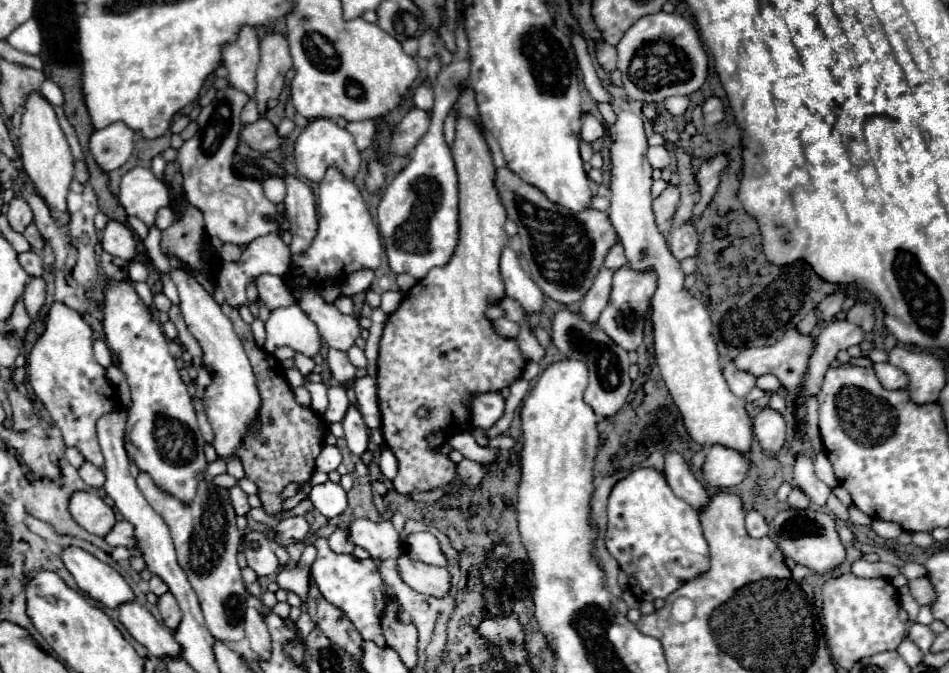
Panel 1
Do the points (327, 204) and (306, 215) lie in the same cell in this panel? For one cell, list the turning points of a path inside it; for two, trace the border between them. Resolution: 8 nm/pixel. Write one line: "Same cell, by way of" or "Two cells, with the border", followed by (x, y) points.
Two cells, with the border (291, 253), (305, 252), (309, 248), (309, 245), (312, 243), (312, 240), (314, 240), (314, 236), (316, 236), (316, 232), (318, 231), (316, 194)

